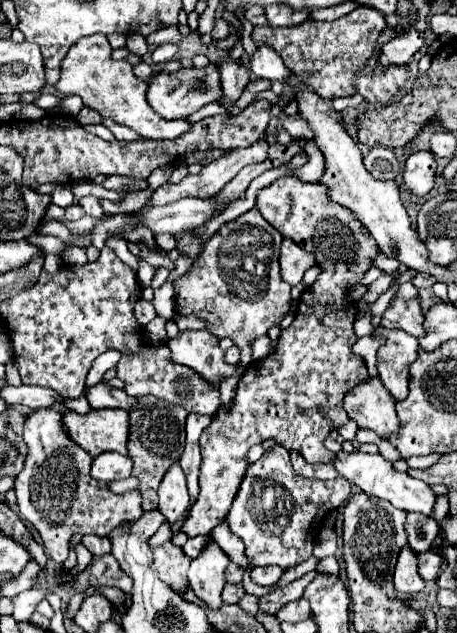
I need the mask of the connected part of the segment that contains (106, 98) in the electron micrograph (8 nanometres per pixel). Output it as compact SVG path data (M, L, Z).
M93 34L93 36L85 36L87 40L91 40L93 44L87 46L87 58L81 58L81 62L77 62L77 66L81 66L81 70L73 70L73 46L69 48L67 56L61 62L61 76L59 82L55 84L55 88L63 94L77 94L83 98L83 104L89 108L95 108L103 118L111 118L117 124L129 126L131 130L139 132L143 138L151 138L151 140L173 140L177 136L181 136L183 132L189 130L189 122L181 120L181 122L169 122L163 120L149 104L147 104L147 82L139 80L133 74L133 66L127 60L113 60L111 58L111 46L105 38L105 34Z

